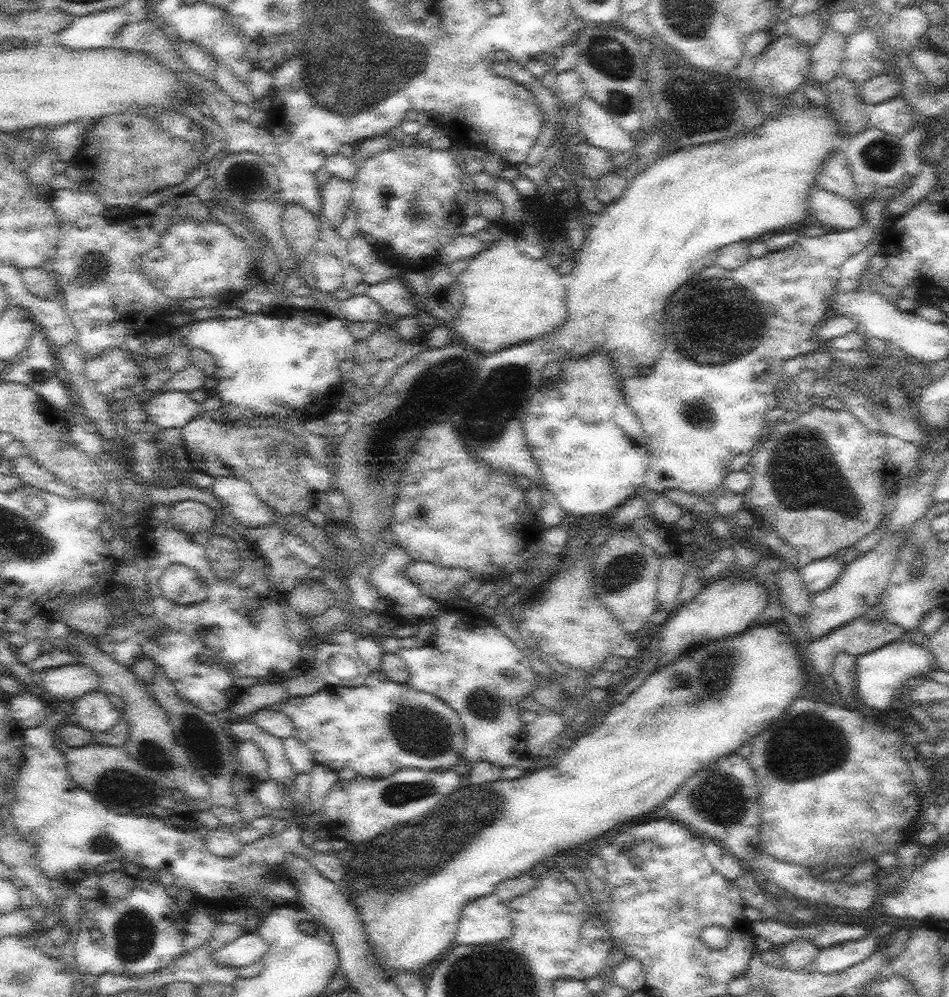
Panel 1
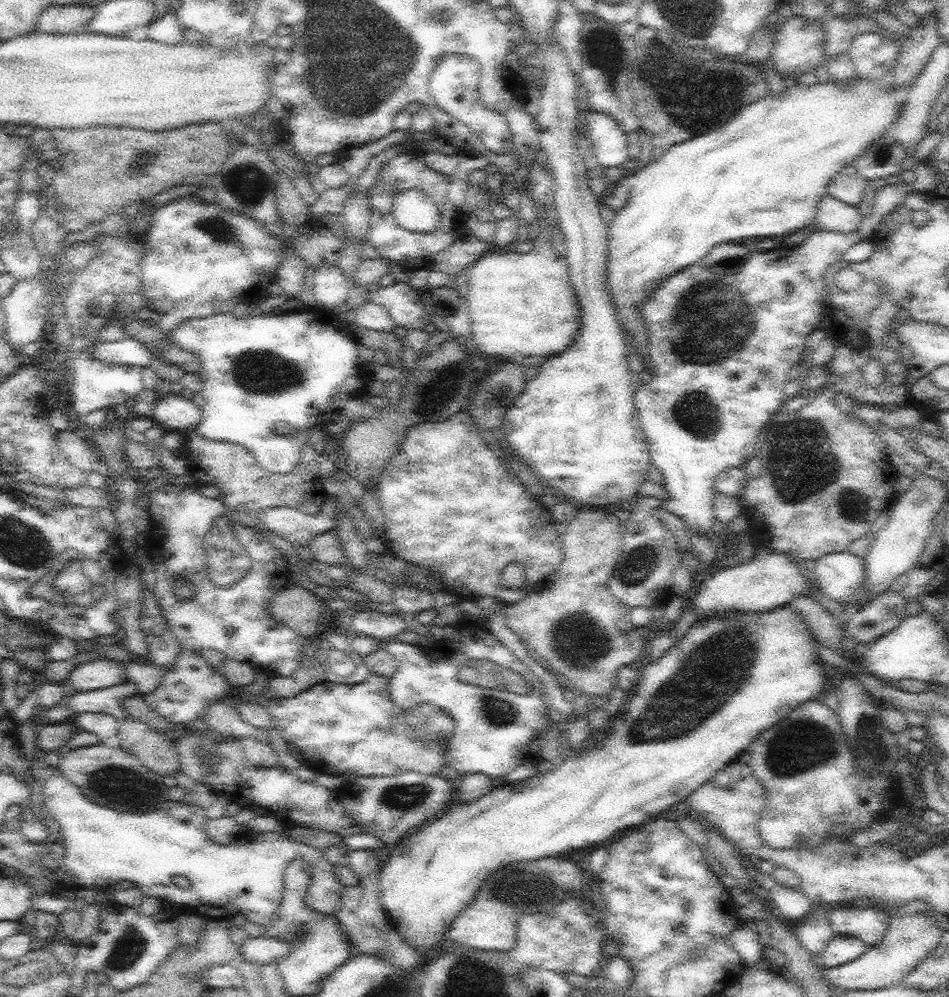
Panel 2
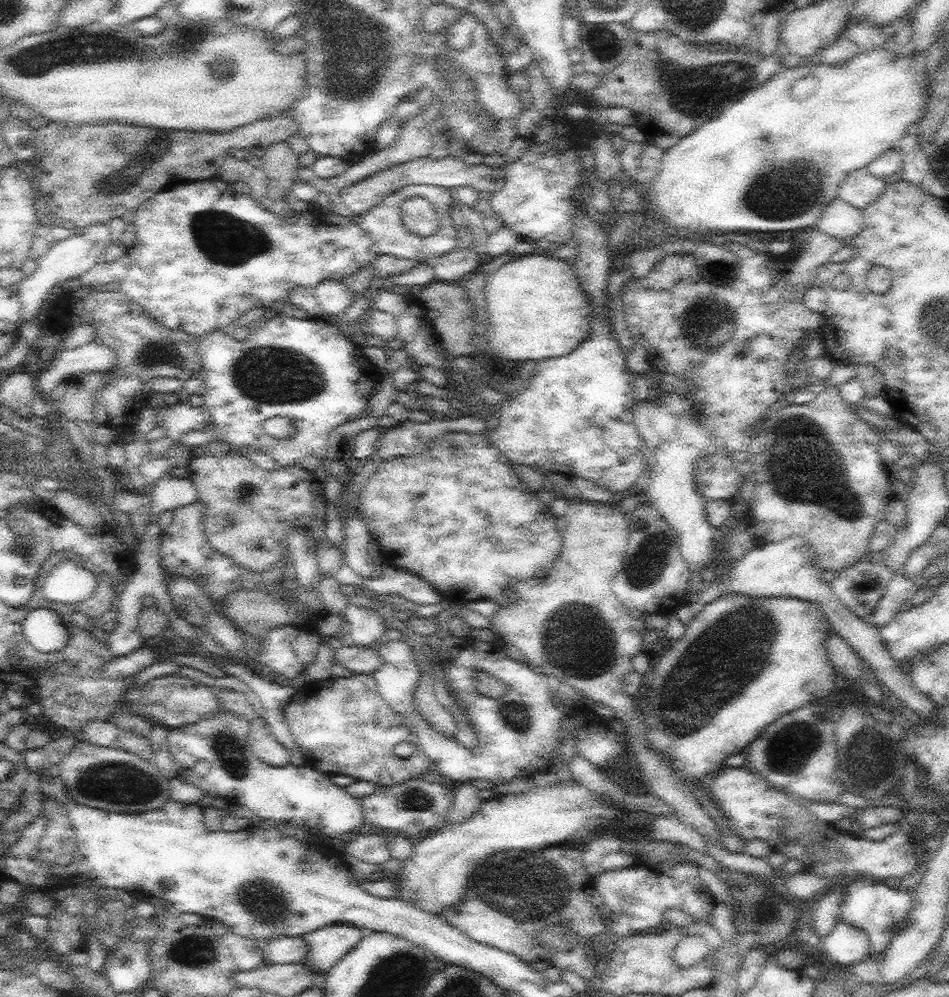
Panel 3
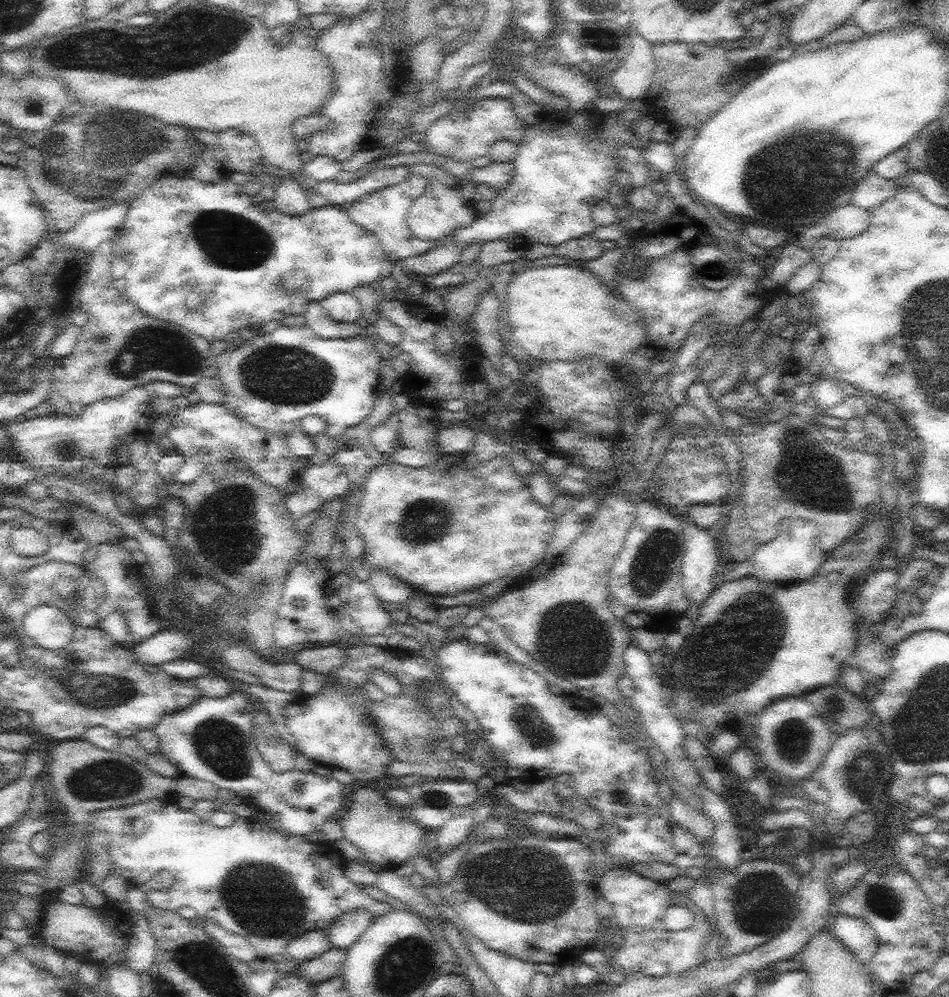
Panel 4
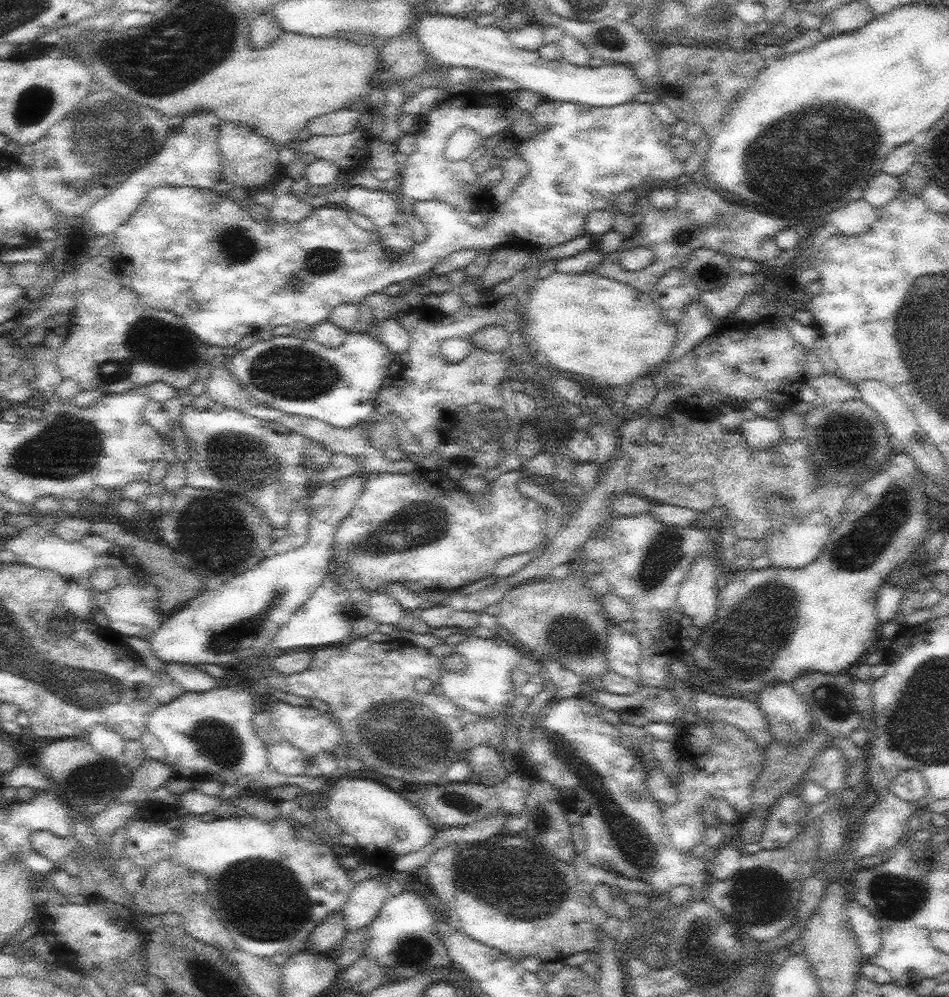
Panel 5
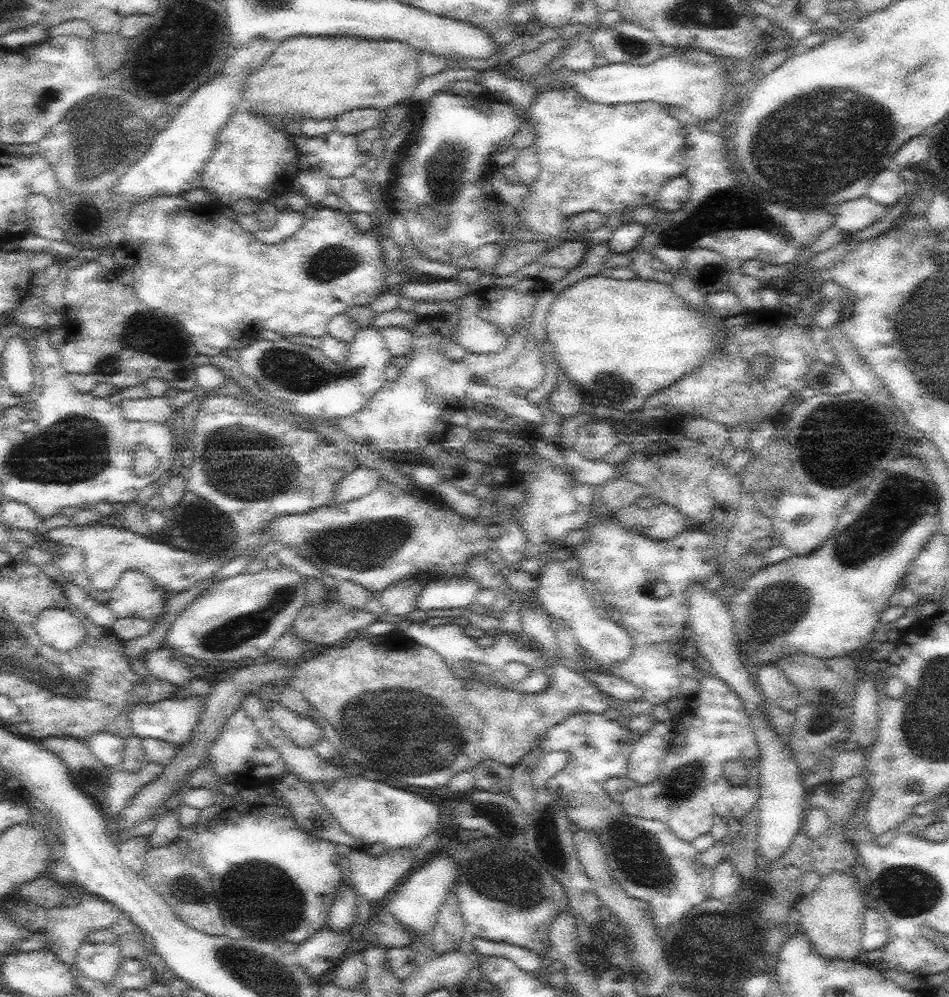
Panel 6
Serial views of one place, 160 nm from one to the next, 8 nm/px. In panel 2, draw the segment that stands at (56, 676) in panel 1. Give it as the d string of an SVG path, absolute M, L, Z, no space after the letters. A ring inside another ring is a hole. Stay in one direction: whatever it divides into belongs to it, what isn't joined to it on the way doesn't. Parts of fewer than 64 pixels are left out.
M99 660L67 669L66 681L80 692L107 689L127 680L126 668L116 660Z

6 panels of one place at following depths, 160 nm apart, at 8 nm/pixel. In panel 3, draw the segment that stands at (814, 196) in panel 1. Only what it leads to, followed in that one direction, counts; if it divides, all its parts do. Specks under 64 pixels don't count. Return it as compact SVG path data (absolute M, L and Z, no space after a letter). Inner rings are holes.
M840 197L835 198L824 209L816 226L820 232L850 241L852 236L864 230L863 209L844 202Z

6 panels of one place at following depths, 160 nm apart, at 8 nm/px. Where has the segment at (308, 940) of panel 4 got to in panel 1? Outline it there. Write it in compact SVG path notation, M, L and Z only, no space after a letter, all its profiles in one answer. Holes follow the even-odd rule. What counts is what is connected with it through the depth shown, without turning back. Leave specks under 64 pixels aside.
M250 930L220 950L211 952L211 957L226 967L232 965L242 968L261 960L268 949L269 944L261 934L256 930Z

